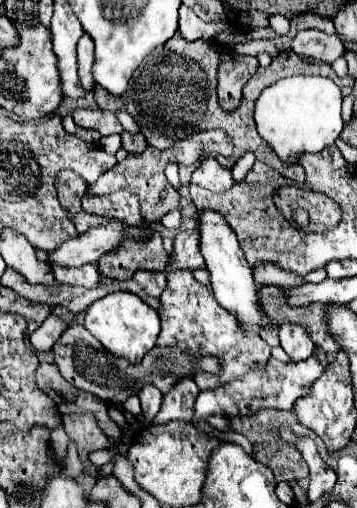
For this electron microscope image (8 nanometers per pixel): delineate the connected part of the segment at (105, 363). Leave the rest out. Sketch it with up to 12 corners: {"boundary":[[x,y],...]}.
{"boundary":[[75,321],[53,345],[61,375],[111,405],[145,383],[167,393],[191,357],[153,347],[113,357]]}

